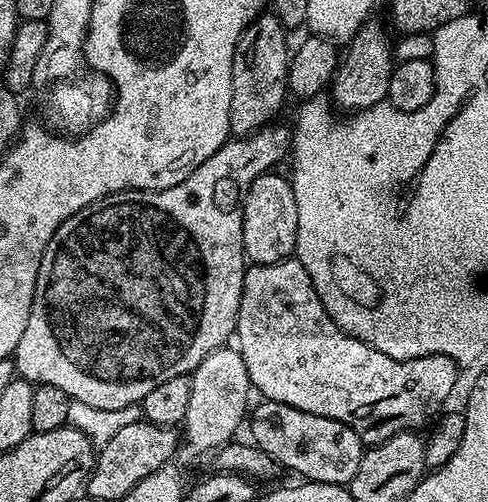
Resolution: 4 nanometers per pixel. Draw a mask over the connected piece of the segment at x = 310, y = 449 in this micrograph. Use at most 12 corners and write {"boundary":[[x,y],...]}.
{"boundary":[[258,401],[247,430],[278,467],[345,486],[363,443],[347,424]]}

